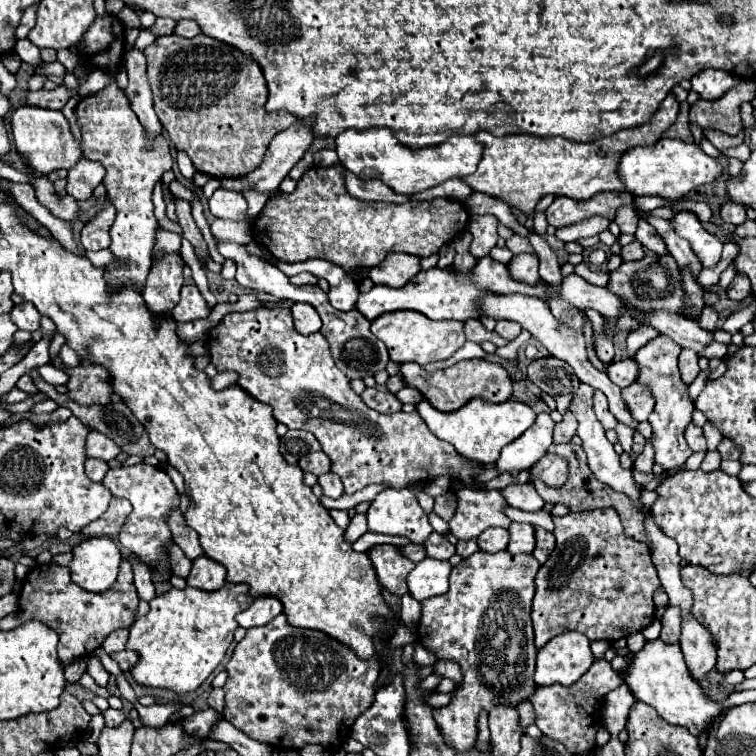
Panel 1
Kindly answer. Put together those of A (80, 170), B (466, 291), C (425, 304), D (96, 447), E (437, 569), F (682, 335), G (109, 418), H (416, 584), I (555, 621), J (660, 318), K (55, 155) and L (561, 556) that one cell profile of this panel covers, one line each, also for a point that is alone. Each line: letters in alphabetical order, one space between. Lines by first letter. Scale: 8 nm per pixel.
A
B C
D
E H
F J
G
I L
K

